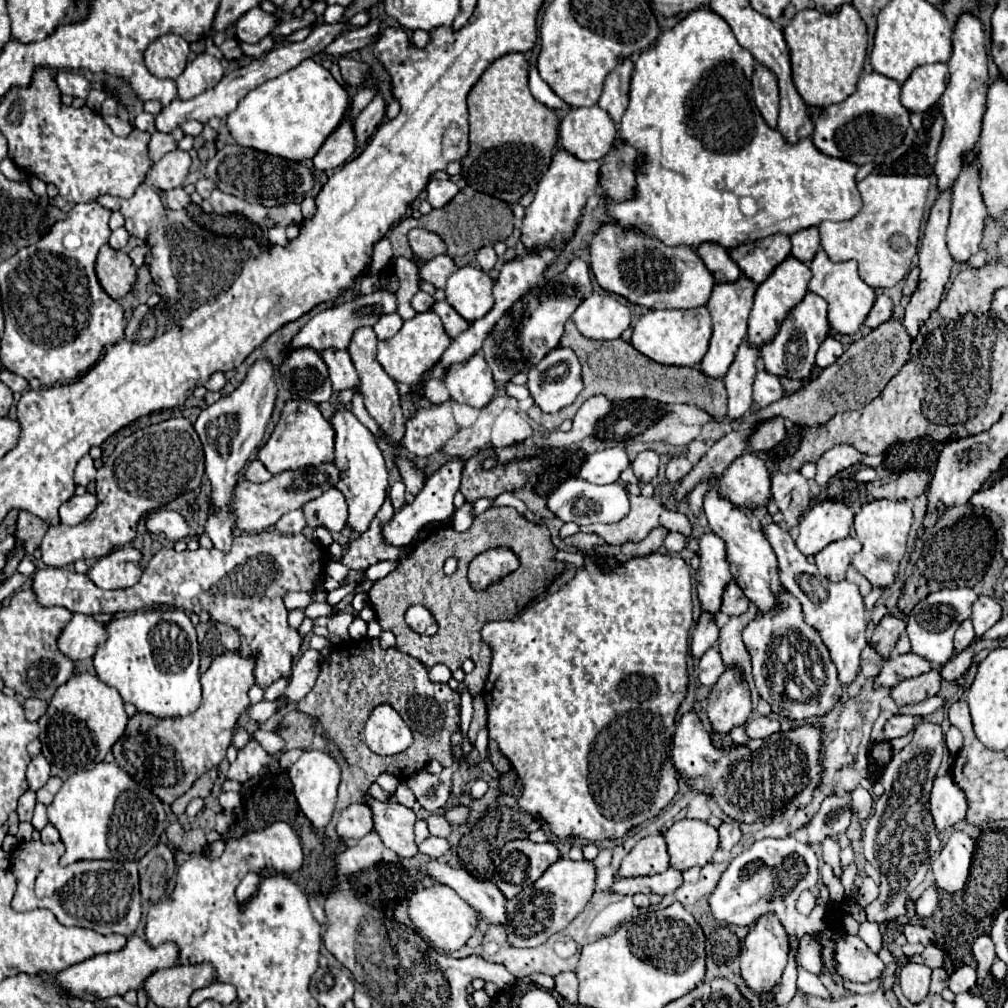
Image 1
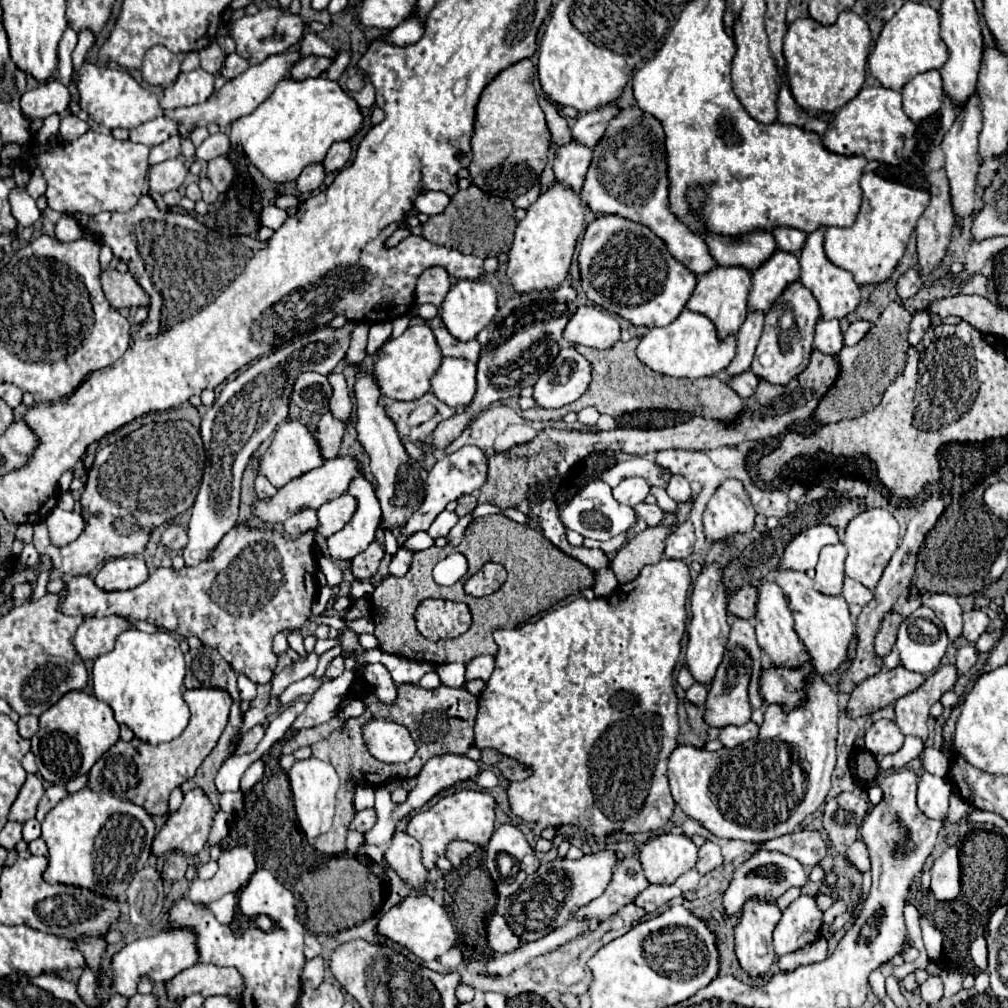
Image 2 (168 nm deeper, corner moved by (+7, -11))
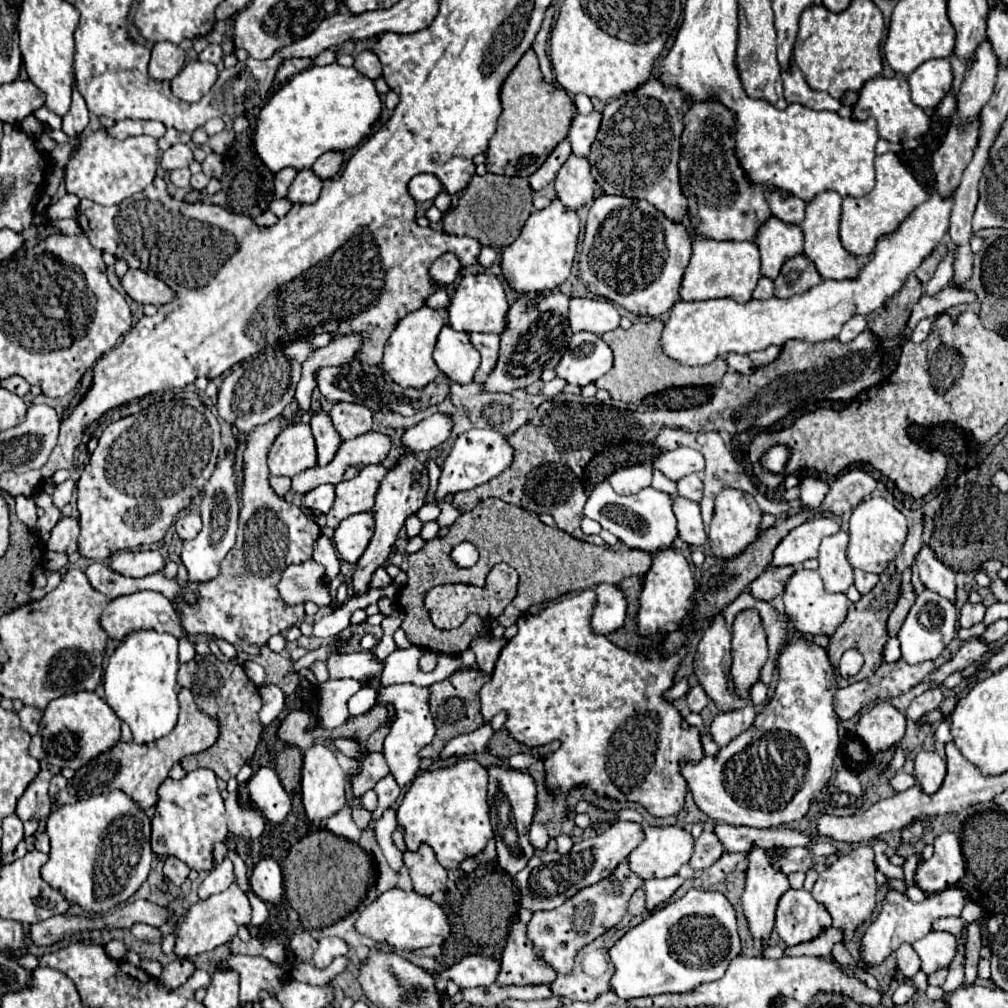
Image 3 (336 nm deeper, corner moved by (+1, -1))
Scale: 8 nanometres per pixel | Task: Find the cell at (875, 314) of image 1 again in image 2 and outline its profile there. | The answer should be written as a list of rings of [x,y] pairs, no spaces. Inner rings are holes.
[[[857,320],[857,322],[853,322],[853,324],[847,328],[847,332],[843,334],[843,344],[845,344],[845,346],[853,346],[853,344],[857,344],[857,342],[867,334],[869,328],[871,328],[871,324],[865,322],[865,320]]]

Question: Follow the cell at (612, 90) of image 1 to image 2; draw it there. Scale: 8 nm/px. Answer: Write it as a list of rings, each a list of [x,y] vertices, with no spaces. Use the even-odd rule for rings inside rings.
[[[609,104],[609,106],[603,106],[599,110],[581,114],[581,118],[577,118],[577,120],[581,120],[581,124],[575,124],[571,128],[571,138],[583,146],[593,148],[601,140],[601,136],[605,134],[609,120],[613,116],[617,116],[617,112],[619,112],[619,108]]]

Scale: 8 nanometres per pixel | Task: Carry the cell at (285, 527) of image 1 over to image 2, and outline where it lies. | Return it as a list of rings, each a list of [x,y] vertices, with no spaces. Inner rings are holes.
[[[305,508],[293,516],[289,516],[283,524],[283,530],[289,538],[297,538],[299,534],[305,534],[309,530],[315,530],[317,528],[317,510],[313,508]]]

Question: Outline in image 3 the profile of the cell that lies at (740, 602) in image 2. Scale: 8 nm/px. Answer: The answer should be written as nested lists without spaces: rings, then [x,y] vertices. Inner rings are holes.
[[[767,568],[761,576],[757,576],[751,584],[749,590],[753,594],[753,598],[763,600],[763,602],[771,602],[773,598],[777,598],[779,594],[783,594],[785,582],[787,578],[793,574],[793,568],[781,568],[781,582],[779,582],[779,574],[775,568]]]

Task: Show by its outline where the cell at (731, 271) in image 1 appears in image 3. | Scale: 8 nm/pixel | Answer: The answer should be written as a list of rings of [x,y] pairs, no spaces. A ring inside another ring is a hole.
[[[649,80],[633,92],[635,98],[619,98],[605,106],[601,128],[591,146],[589,162],[595,182],[605,194],[617,194],[627,198],[643,198],[663,212],[669,220],[685,226],[693,240],[705,236],[691,228],[691,216],[687,210],[687,198],[679,184],[679,150],[683,132],[683,108],[685,96],[679,90],[665,90],[661,82]]]

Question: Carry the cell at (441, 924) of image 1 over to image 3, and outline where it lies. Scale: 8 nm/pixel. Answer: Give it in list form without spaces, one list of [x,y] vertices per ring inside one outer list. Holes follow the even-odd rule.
[[[401,888],[387,890],[375,902],[367,904],[361,910],[355,928],[375,942],[387,942],[395,950],[419,950],[433,944],[443,944],[451,934],[451,924],[439,904],[435,904],[429,896],[417,894],[415,890],[405,892]]]

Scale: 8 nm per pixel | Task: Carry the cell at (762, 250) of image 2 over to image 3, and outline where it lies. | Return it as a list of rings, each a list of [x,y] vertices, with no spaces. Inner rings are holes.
[[[717,102],[691,104],[685,110],[679,172],[681,188],[689,202],[691,226],[703,232],[705,238],[745,242],[755,240],[759,228],[771,218],[771,210],[765,200],[765,190],[761,186],[749,186],[745,174],[741,174],[741,166],[737,166],[733,140],[729,138],[733,122],[733,112]]]

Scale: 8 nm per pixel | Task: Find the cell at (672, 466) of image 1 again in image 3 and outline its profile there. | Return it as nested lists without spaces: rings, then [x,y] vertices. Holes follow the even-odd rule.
[[[689,474],[685,478],[681,478],[677,482],[677,492],[679,496],[683,498],[689,498],[693,502],[699,502],[701,496],[703,496],[703,484],[701,484],[701,478],[697,474]]]

